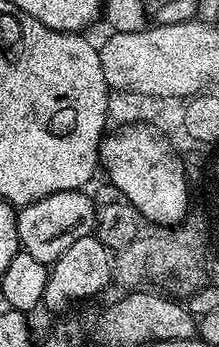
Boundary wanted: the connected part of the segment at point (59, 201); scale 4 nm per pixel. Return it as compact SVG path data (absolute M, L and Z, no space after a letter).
M84 190L59 192L23 205L16 214L21 249L38 258L38 262L50 266L73 242L78 242L78 238L93 235L96 232L97 201L91 200L86 193Z

